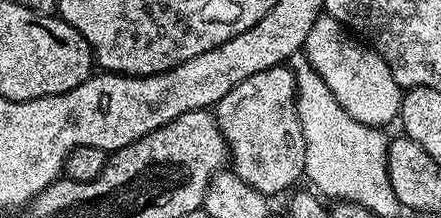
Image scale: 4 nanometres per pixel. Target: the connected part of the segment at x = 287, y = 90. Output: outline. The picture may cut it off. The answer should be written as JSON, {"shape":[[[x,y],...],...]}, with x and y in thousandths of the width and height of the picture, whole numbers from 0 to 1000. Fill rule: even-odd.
{"shape":[[[653,298],[578,330],[578,349],[560,349],[551,385],[533,385],[533,404],[492,468],[488,537],[519,665],[528,794],[569,844],[569,862],[603,899],[644,894],[680,839],[673,830],[685,830],[692,647],[678,569],[669,349]]]}

